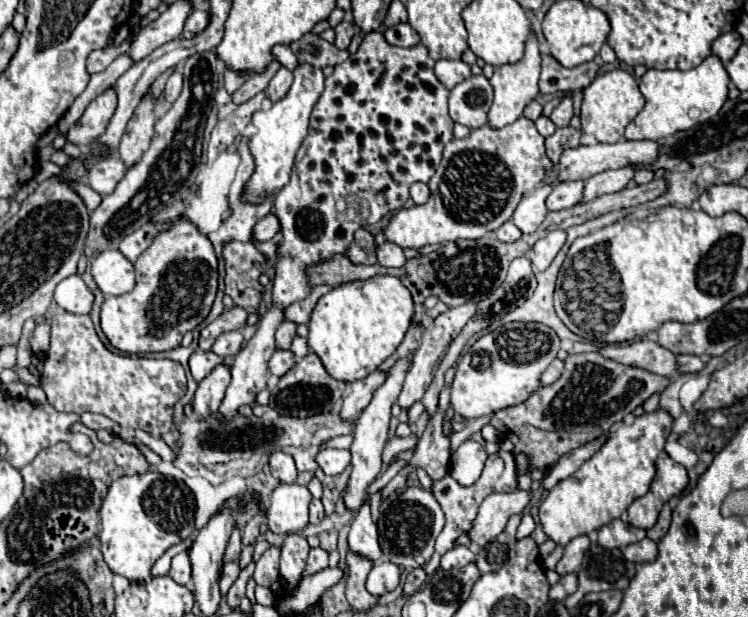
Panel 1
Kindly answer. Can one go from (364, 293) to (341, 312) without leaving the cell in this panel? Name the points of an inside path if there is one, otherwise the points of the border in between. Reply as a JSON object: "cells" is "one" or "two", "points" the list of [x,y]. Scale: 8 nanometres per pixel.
{"cells":"one","points":[[370,316]]}

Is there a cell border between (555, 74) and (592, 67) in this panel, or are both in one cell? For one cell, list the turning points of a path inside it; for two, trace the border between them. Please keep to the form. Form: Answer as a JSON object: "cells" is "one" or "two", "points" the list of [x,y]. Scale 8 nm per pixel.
{"cells":"one","points":[[582,69]]}

